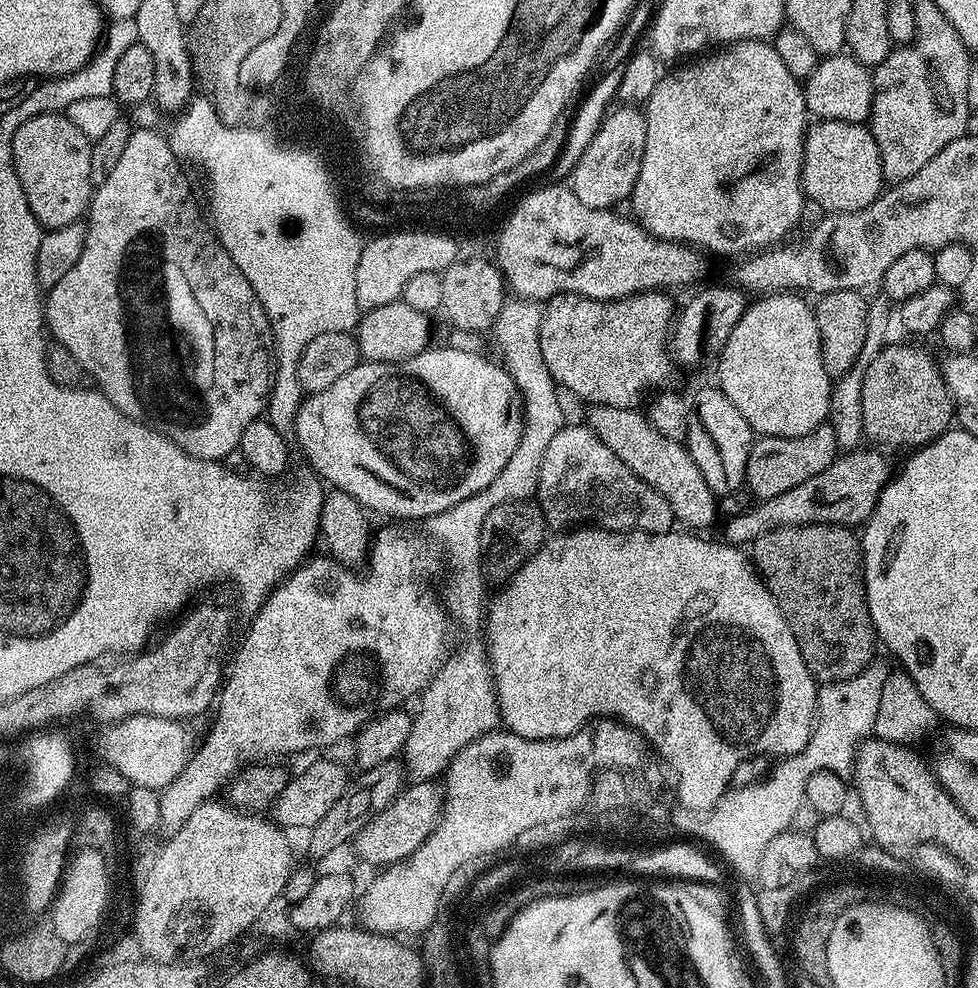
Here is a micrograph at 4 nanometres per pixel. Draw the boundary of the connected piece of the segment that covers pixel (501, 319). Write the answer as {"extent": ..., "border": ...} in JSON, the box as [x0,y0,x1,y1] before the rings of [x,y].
{"extent":[402,299,566,782],"border":[[[505,299],[501,313],[496,318],[494,333],[496,344],[504,355],[503,367],[508,369],[516,391],[522,397],[524,434],[518,450],[510,456],[510,462],[502,468],[502,474],[478,494],[462,498],[450,510],[427,517],[428,532],[440,544],[448,547],[448,558],[454,572],[448,576],[448,585],[442,588],[442,603],[451,623],[460,627],[464,635],[464,648],[449,655],[440,665],[436,676],[419,697],[420,709],[412,716],[410,738],[402,753],[406,776],[412,782],[432,782],[447,769],[448,763],[470,742],[501,727],[500,703],[496,697],[496,682],[492,679],[492,666],[488,663],[486,647],[486,577],[482,571],[482,522],[494,506],[502,506],[511,500],[531,500],[536,495],[538,470],[542,466],[542,454],[550,446],[550,438],[566,426],[564,408],[560,405],[561,393],[552,379],[550,370],[542,358],[540,327],[544,313],[534,300]]]}

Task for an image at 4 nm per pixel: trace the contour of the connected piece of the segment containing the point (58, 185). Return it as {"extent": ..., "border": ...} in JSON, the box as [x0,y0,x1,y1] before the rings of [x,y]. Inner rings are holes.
{"extent":[12,112,94,230],"border":[[[47,112],[41,116],[32,116],[12,135],[12,157],[18,174],[18,182],[22,182],[22,190],[26,194],[26,202],[40,223],[41,229],[47,230],[58,226],[70,226],[77,223],[87,213],[92,202],[94,186],[90,182],[90,154],[92,140],[78,130],[64,114]]]}

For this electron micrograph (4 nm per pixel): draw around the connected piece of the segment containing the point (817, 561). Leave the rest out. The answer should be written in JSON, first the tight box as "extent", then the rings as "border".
{"extent":[750,524,877,684],"border":[[[799,524],[770,530],[750,545],[750,560],[755,571],[778,602],[786,618],[786,626],[790,626],[794,642],[798,642],[798,650],[802,650],[806,670],[810,670],[820,684],[842,682],[862,674],[877,655],[876,628],[872,625],[864,589],[862,540],[852,532],[855,531],[843,524]]]}

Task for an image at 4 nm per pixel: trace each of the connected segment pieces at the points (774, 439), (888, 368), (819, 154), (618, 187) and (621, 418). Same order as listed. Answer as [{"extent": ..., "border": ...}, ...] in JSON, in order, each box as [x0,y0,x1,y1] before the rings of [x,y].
[{"extent":[744,422,837,501],"border":[[[828,422],[819,424],[814,430],[810,430],[810,434],[801,436],[760,436],[750,450],[744,484],[757,501],[778,498],[778,494],[799,486],[800,483],[806,482],[806,478],[822,474],[822,470],[826,470],[836,461],[837,455],[834,430]]]},{"extent":[862,343,954,450],"border":[[[885,343],[884,349],[874,357],[868,365],[863,367],[864,378],[862,380],[862,426],[864,427],[865,437],[869,441],[873,440],[873,445],[884,446],[880,444],[889,444],[892,448],[908,448],[907,450],[915,450],[925,444],[929,444],[931,440],[936,440],[944,432],[949,431],[954,424],[954,405],[952,403],[952,395],[948,393],[948,387],[942,375],[941,365],[935,360],[930,353],[924,348],[915,348],[912,344],[892,344]]]},{"extent":[800,119,886,213],"border":[[[817,119],[815,123],[809,127],[804,133],[804,165],[802,166],[802,174],[800,175],[800,185],[804,187],[804,195],[809,201],[812,200],[818,207],[824,208],[825,213],[833,212],[853,212],[854,210],[862,210],[866,206],[870,206],[870,202],[874,202],[885,191],[886,181],[882,174],[882,154],[878,154],[878,142],[874,142],[871,127],[864,124],[851,124],[850,122],[842,122],[841,120],[821,120]]]},{"extent":[570,104,646,210],"border":[[[630,104],[619,107],[605,117],[570,175],[572,192],[590,209],[610,210],[623,199],[629,199],[641,170],[642,154],[646,146],[645,113]]]},{"extent":[586,404,719,530],"border":[[[594,404],[587,411],[586,427],[603,444],[610,446],[610,450],[614,450],[614,454],[618,454],[618,458],[622,458],[622,462],[626,462],[626,466],[630,466],[630,470],[634,470],[634,474],[642,478],[642,482],[658,490],[658,494],[662,494],[662,498],[670,502],[672,517],[679,525],[692,530],[704,530],[700,528],[713,524],[719,515],[718,497],[710,490],[710,486],[706,486],[702,470],[698,470],[694,458],[690,458],[683,443],[660,434],[647,415],[636,408]]]}]

